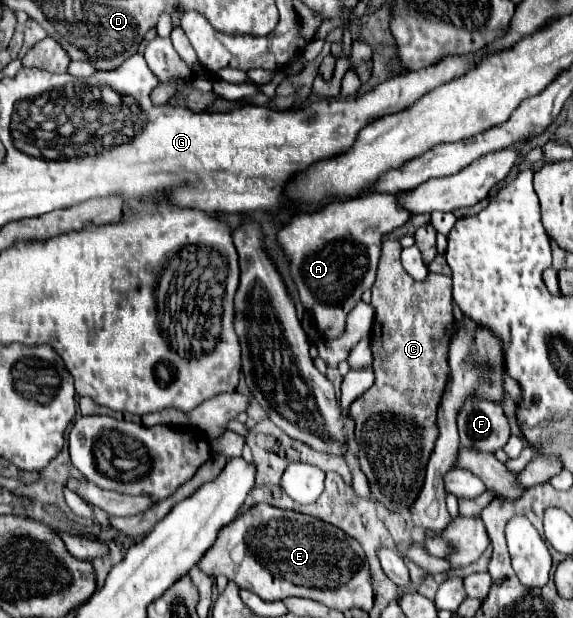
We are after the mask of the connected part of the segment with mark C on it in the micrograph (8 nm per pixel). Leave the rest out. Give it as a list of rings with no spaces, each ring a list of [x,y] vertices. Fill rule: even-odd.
[[[398,240],[382,244],[376,282],[372,286],[372,306],[376,310],[376,326],[372,328],[374,376],[376,382],[350,406],[350,416],[356,424],[358,460],[370,482],[372,496],[392,512],[410,510],[418,490],[422,490],[428,456],[438,438],[436,408],[448,382],[448,340],[454,324],[452,314],[452,280],[448,276],[429,272],[424,282],[416,282],[400,264],[402,246]]]

